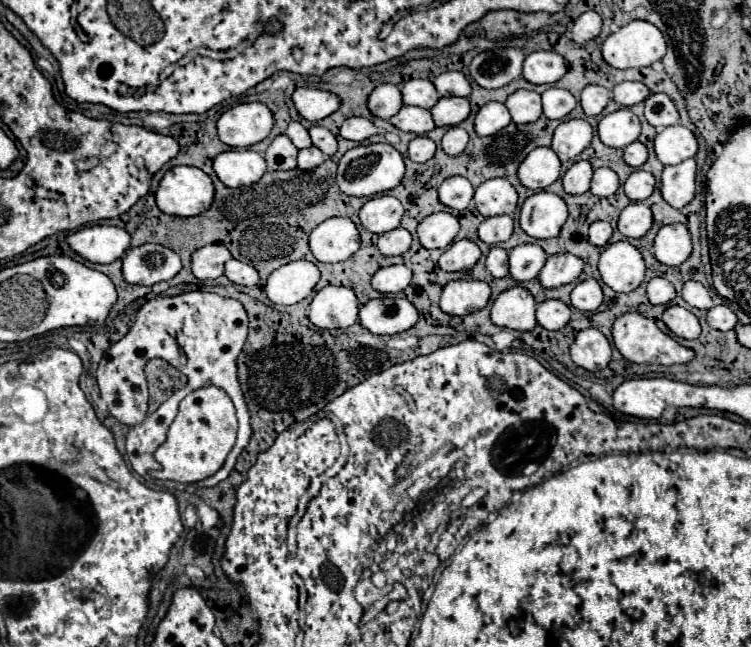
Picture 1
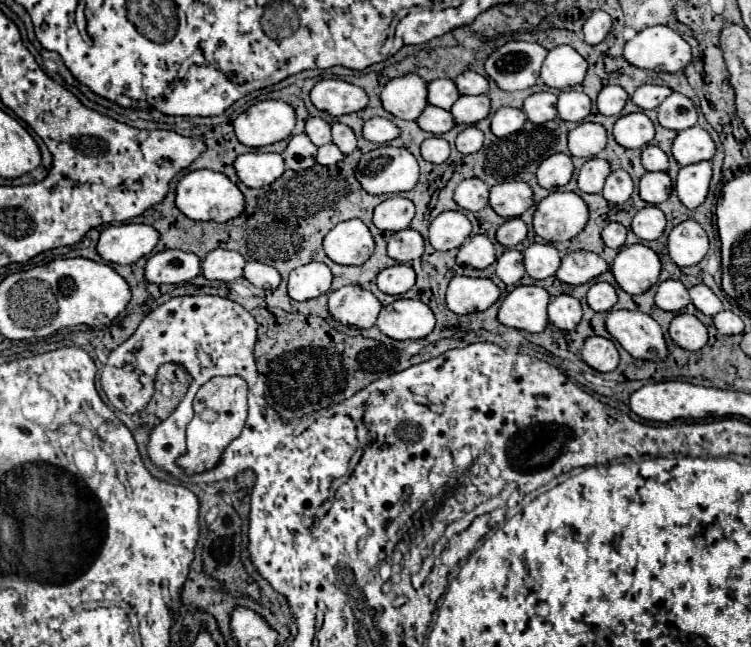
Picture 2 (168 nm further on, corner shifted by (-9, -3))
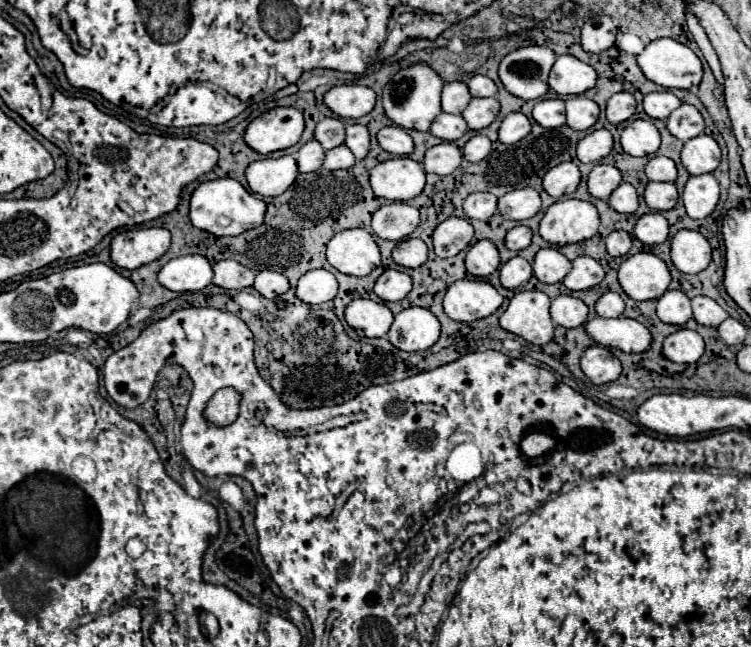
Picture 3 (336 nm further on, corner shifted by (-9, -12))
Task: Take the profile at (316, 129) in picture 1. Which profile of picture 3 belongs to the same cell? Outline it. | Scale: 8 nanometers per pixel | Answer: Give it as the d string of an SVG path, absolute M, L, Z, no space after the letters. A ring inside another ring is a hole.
M362 124L346 126L346 140L344 144L350 148L350 152L356 156L356 160L362 160L368 154L370 148L370 134L368 128Z

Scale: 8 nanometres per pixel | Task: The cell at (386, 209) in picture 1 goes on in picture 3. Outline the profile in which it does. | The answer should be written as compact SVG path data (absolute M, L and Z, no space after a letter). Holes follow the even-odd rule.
M390 202L374 212L372 230L382 240L400 242L416 230L418 222L420 216L414 206L408 206L406 202Z

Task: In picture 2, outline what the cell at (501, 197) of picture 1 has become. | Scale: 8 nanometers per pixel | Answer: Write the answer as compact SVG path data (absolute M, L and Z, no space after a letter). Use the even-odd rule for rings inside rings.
M504 181L490 189L490 207L502 217L520 217L532 205L532 187L524 181Z

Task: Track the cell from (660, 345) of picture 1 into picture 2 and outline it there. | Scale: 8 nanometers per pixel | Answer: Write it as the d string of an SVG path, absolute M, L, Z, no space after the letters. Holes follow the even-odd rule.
M608 311L606 329L636 359L664 359L668 353L660 325L642 311Z

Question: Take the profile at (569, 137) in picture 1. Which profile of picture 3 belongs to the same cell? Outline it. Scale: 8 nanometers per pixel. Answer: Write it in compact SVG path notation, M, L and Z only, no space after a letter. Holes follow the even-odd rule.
M594 130L592 134L584 136L578 142L576 154L580 162L598 162L610 154L612 146L614 146L614 140L610 138L608 130Z

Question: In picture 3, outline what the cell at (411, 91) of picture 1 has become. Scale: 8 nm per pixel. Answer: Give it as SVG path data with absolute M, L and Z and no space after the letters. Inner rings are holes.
M452 82L452 84L444 84L442 90L442 110L448 114L460 114L468 102L472 100L472 96L468 98L468 86L464 82Z

